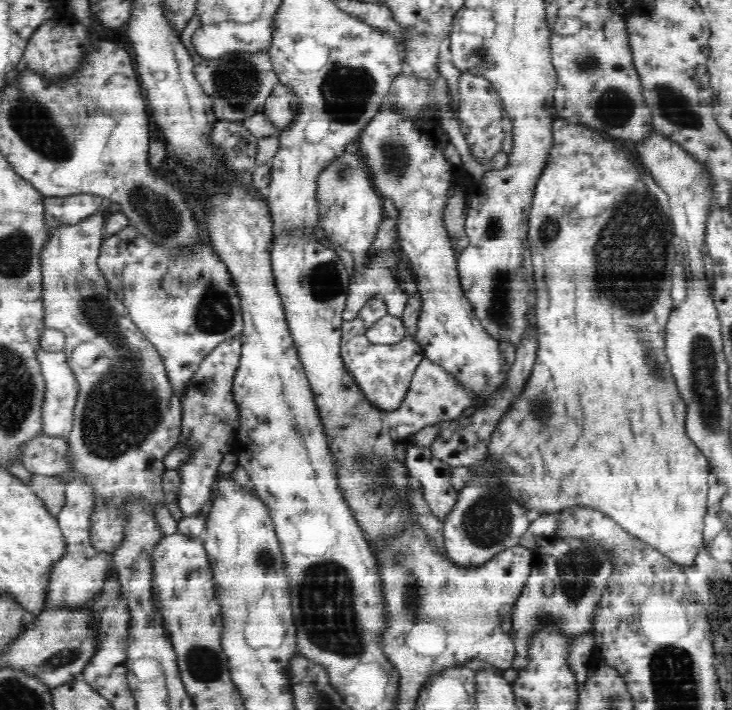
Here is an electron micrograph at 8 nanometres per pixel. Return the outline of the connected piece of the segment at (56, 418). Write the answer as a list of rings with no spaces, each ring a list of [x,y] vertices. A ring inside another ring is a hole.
[[[40,347],[36,350],[36,359],[46,385],[44,402],[42,402],[42,434],[64,437],[73,427],[73,410],[77,401],[77,378],[67,363],[68,356],[63,352],[46,352]]]

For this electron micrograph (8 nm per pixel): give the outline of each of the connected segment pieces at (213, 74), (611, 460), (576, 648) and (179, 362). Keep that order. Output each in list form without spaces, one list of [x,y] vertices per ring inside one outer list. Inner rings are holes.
[[[196,24],[186,25],[186,32],[181,32],[180,40],[188,50],[194,63],[195,80],[202,87],[202,91],[214,104],[214,115],[218,121],[240,122],[256,112],[265,112],[266,100],[270,98],[272,90],[279,83],[279,77],[274,73],[269,57],[269,51],[260,51],[256,54],[250,52],[238,52],[224,58],[207,59],[200,56],[195,50],[192,51],[192,32],[195,32]]]
[[[559,117],[554,120],[551,133],[554,140],[550,152],[547,153],[546,164],[535,184],[526,236],[533,264],[532,280],[535,283],[534,305],[539,347],[537,360],[527,384],[492,433],[483,465],[452,468],[450,484],[453,484],[454,489],[460,491],[478,478],[491,478],[508,498],[522,504],[527,511],[534,510],[540,514],[555,513],[572,505],[597,508],[614,519],[633,538],[641,540],[646,546],[657,549],[676,565],[682,568],[693,566],[698,553],[704,548],[703,517],[710,509],[706,496],[711,472],[709,460],[687,435],[687,430],[684,430],[686,404],[678,394],[678,388],[672,376],[672,368],[666,358],[665,330],[666,322],[673,311],[674,302],[670,297],[670,291],[672,290],[672,268],[674,268],[674,258],[678,251],[672,244],[674,225],[672,226],[670,220],[662,220],[664,218],[662,206],[658,206],[658,200],[646,192],[646,186],[642,182],[643,176],[640,176],[636,167],[630,164],[628,156],[620,148],[605,141],[593,129],[582,124],[573,125]],[[540,398],[550,400],[550,405],[554,404],[554,416],[550,416],[550,424],[532,414],[532,405]],[[492,464],[497,464],[497,471],[493,471]]]
[[[593,631],[586,634],[580,634],[574,638],[569,645],[569,653],[566,662],[576,677],[578,690],[581,691],[585,686],[587,678],[587,667],[589,660],[595,655],[595,638]]]
[[[128,224],[116,234],[103,238],[97,265],[106,277],[114,296],[128,309],[133,323],[137,324],[138,330],[155,346],[163,358],[171,387],[181,400],[184,399],[188,384],[197,374],[202,360],[222,341],[238,337],[243,331],[241,302],[237,289],[234,288],[232,275],[211,246],[194,248],[190,255],[172,255],[170,251],[156,247],[155,243],[140,235]]]

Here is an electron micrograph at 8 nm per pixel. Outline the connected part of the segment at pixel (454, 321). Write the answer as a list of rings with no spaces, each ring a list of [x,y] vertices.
[[[384,104],[382,110],[378,112],[378,115],[374,116],[374,118],[366,125],[365,130],[361,132],[361,135],[355,143],[355,147],[358,147],[360,155],[364,158],[366,167],[369,168],[370,176],[373,177],[373,183],[376,185],[376,191],[381,193],[384,199],[393,200],[399,213],[399,217],[396,218],[399,238],[398,245],[404,258],[406,258],[406,261],[409,264],[414,280],[417,283],[417,292],[420,293],[420,300],[422,301],[422,306],[420,306],[420,318],[418,318],[417,322],[416,339],[421,346],[424,346],[424,352],[426,352],[425,359],[430,360],[432,363],[438,363],[447,374],[450,374],[452,378],[456,379],[466,390],[472,390],[472,392],[474,392],[474,397],[472,398],[475,399],[474,408],[480,411],[482,407],[488,406],[488,404],[492,402],[496,397],[496,392],[498,390],[504,390],[504,384],[508,382],[510,366],[506,364],[506,358],[502,358],[502,354],[500,354],[502,350],[500,350],[498,340],[495,337],[490,336],[490,333],[482,327],[481,320],[478,320],[478,317],[474,314],[473,305],[470,304],[470,301],[466,298],[465,292],[462,290],[461,280],[457,269],[457,256],[454,249],[450,247],[450,239],[447,238],[450,233],[446,230],[443,223],[447,192],[452,184],[451,182],[454,177],[454,172],[456,172],[456,169],[462,164],[460,153],[456,147],[452,145],[450,137],[444,134],[439,121],[436,121],[435,119],[423,120],[421,116],[401,116],[400,113],[396,113],[392,107],[386,104]]]

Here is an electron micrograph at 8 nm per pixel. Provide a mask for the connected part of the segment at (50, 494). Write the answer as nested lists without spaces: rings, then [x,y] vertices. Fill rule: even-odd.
[[[33,473],[32,480],[28,485],[33,488],[34,493],[44,502],[50,515],[57,517],[62,506],[66,504],[63,491],[66,483],[56,476],[38,475]]]

